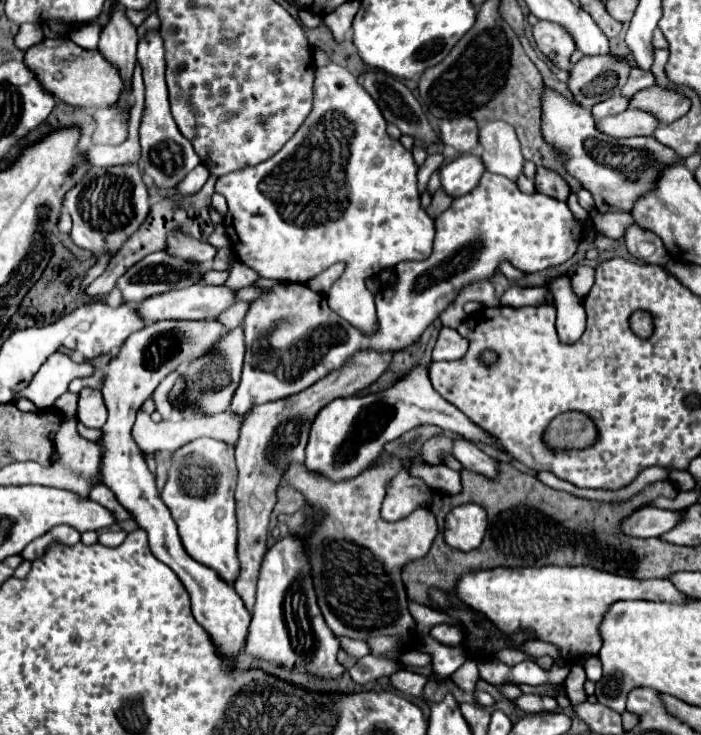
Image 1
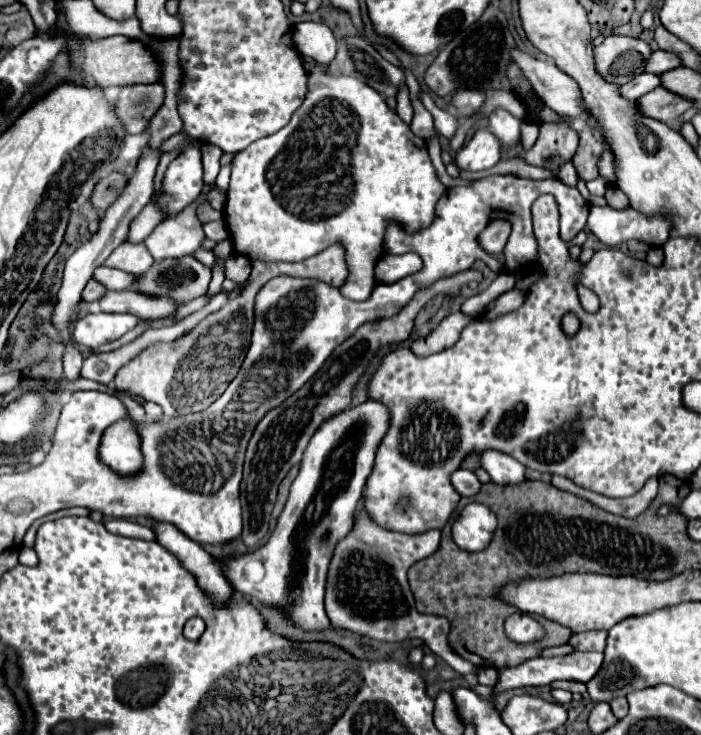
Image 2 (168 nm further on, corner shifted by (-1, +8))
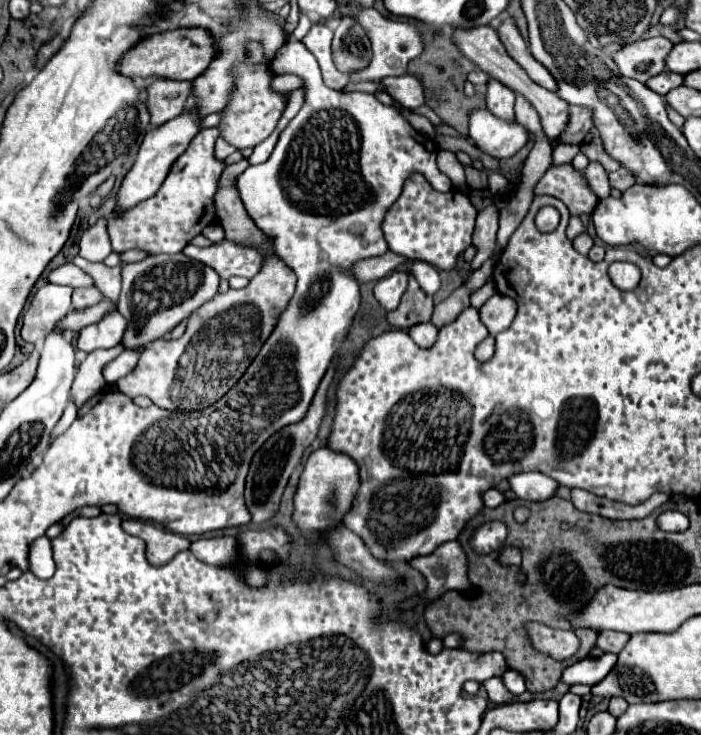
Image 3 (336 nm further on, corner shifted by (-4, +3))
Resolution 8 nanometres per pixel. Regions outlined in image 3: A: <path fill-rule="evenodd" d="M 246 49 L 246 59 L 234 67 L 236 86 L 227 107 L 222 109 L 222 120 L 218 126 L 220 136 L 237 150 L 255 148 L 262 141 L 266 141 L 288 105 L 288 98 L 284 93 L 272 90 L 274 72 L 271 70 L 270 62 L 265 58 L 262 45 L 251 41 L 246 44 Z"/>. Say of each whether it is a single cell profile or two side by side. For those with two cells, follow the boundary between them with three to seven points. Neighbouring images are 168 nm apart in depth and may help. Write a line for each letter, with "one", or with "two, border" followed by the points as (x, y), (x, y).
A: one

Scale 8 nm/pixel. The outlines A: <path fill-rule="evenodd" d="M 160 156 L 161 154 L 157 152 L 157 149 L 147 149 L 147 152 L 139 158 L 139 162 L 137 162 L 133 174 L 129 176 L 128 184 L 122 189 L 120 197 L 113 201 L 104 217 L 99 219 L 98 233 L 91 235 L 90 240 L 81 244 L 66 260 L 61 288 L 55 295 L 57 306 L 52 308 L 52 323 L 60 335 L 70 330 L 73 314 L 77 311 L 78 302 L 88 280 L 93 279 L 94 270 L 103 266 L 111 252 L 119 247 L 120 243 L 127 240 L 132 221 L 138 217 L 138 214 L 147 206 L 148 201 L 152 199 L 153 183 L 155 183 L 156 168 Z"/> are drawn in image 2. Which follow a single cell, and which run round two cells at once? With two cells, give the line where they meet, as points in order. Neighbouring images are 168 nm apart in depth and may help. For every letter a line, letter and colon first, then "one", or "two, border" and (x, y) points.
A: one

